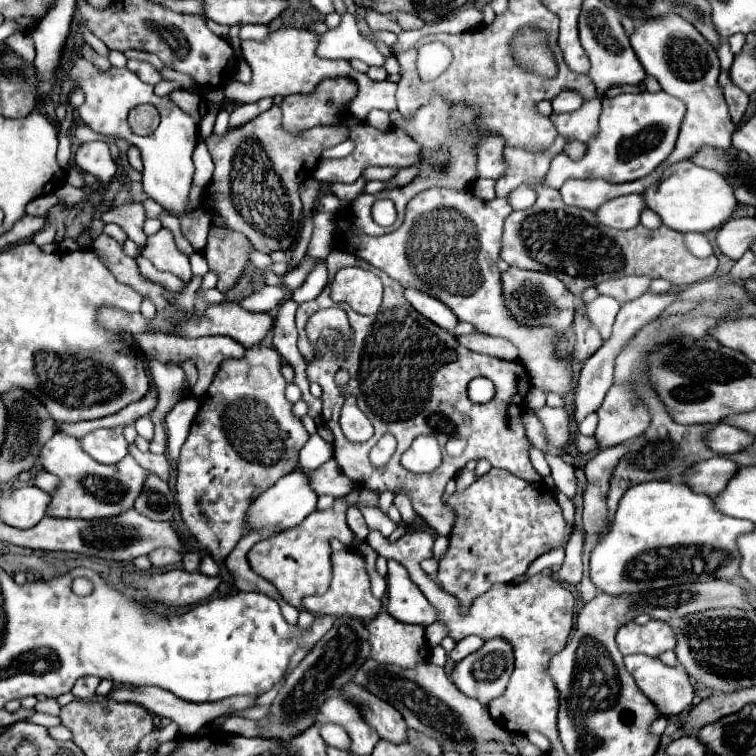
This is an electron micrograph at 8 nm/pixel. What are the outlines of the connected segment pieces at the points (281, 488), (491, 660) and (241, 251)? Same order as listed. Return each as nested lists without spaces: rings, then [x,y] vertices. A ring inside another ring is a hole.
[[[296,469],[288,475],[284,475],[276,485],[272,485],[270,489],[266,489],[262,495],[258,495],[254,499],[254,503],[248,509],[246,527],[248,527],[248,531],[268,529],[268,531],[278,531],[278,533],[292,529],[292,527],[300,525],[316,509],[316,499],[318,499],[318,495],[308,487],[308,481]]]
[[[490,639],[484,643],[482,649],[468,655],[460,663],[456,663],[450,679],[464,695],[478,699],[482,705],[488,705],[492,699],[500,697],[506,691],[506,685],[508,685],[512,671],[514,671],[512,647],[508,647],[508,643],[504,643],[504,639]]]
[[[216,225],[212,227],[204,257],[208,259],[210,269],[218,273],[218,291],[226,291],[238,281],[244,265],[248,263],[248,245],[250,241],[244,235]]]

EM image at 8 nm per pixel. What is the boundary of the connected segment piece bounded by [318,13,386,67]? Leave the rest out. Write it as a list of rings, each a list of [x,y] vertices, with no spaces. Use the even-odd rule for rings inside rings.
[[[344,13],[338,27],[320,35],[318,55],[324,59],[360,59],[376,67],[382,67],[386,61],[374,43],[362,39],[352,13]]]

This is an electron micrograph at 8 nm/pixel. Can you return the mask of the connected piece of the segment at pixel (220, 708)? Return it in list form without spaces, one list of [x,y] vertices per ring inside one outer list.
[[[114,687],[106,697],[112,699],[112,701],[120,701],[120,703],[138,703],[138,705],[146,707],[150,713],[154,713],[158,717],[172,719],[174,723],[178,723],[180,733],[184,737],[194,735],[200,727],[212,723],[220,715],[234,713],[234,711],[244,711],[244,709],[248,709],[248,707],[254,705],[252,697],[228,697],[228,699],[216,701],[216,703],[188,703],[188,701],[176,699],[176,695],[172,695],[170,691],[164,691],[160,687]]]

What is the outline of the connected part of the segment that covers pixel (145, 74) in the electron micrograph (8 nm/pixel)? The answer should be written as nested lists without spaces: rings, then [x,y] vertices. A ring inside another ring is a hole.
[[[130,59],[128,61],[128,65],[126,65],[132,73],[136,73],[144,83],[150,83],[150,85],[156,85],[162,77],[160,77],[160,73],[156,71],[156,67],[152,67],[150,63],[146,63],[146,61],[136,61],[136,59]]]

